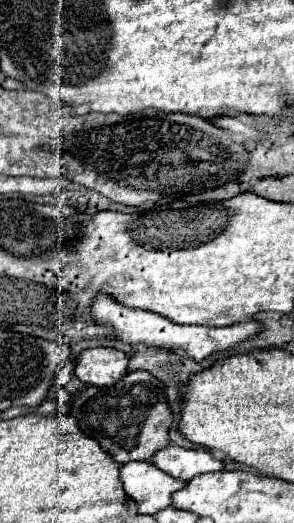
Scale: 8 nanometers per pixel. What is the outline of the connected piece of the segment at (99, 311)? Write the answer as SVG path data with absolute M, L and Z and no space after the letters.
M108 295L96 297L92 305L92 315L98 323L104 323L116 331L114 341L124 341L130 345L142 343L146 347L158 347L158 349L168 349L172 347L174 353L188 353L194 361L202 361L214 351L222 351L228 347L234 347L254 335L258 335L260 325L256 321L246 321L246 323L234 323L228 327L200 327L200 325L178 325L168 321L166 317L160 317L150 311L140 311L140 309L128 309L122 307L118 301L114 301Z

